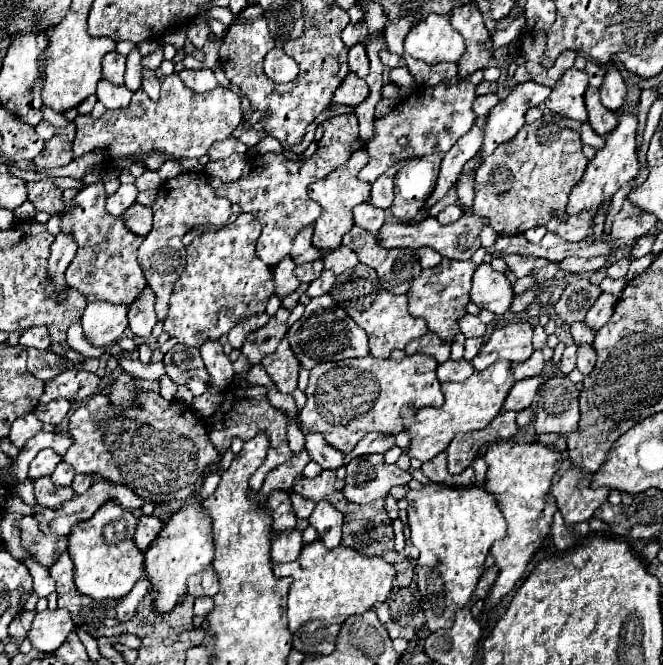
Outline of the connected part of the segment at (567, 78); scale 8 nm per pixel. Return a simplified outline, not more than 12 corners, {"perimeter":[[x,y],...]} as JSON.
{"perimeter":[[570,68],[552,88],[546,106],[586,120],[588,74]]}

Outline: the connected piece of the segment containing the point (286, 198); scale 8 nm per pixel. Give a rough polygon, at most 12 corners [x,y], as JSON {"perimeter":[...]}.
{"perimeter":[[354,114],[324,122],[308,160],[256,156],[216,190],[260,220],[256,256],[276,266],[322,208],[308,184],[348,160]]}

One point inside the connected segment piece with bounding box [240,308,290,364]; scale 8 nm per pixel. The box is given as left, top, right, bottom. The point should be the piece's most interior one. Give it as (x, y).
(260, 342)

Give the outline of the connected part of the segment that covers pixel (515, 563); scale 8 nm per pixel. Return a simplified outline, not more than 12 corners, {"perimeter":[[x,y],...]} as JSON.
{"perimeter":[[496,442],[486,484],[508,532],[490,554],[494,608],[550,530],[562,454]]}

